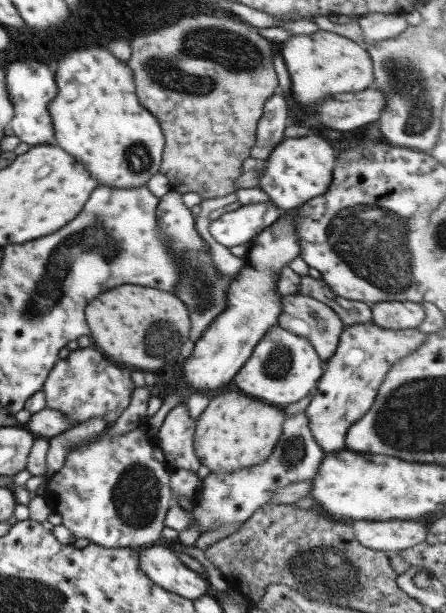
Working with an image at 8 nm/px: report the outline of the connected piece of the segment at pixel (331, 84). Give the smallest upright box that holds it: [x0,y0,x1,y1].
[281,31,371,107]

